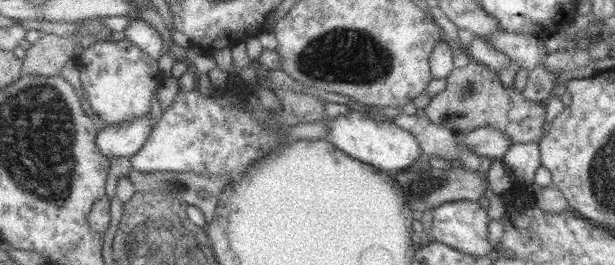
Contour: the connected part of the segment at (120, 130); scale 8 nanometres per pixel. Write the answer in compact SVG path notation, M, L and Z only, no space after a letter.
M148 114L140 120L126 121L120 125L100 129L97 144L100 151L109 158L114 156L131 158L147 143L154 127L150 126Z

